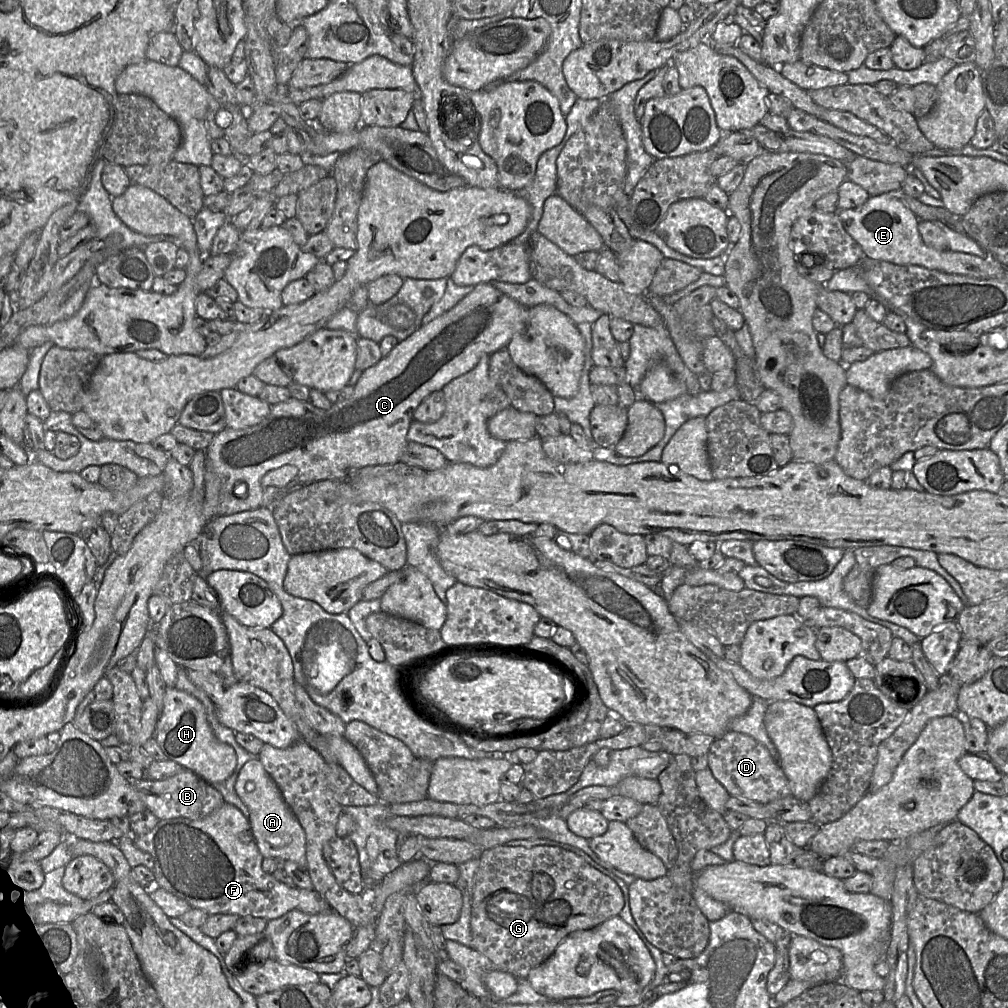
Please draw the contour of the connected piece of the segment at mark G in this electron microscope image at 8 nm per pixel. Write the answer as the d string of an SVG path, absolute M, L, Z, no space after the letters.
M499 845L483 851L479 858L479 866L474 877L471 904L471 932L474 940L474 949L488 957L499 970L511 973L517 979L526 979L529 972L545 962L570 933L583 929L591 929L613 916L619 916L624 907L624 903L624 895L618 884L573 852L556 846L534 846L527 848L522 846Z

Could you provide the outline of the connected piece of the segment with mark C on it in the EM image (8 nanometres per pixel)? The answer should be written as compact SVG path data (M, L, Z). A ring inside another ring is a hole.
M480 283L474 286L473 290L457 303L450 310L440 315L433 321L421 325L415 330L409 337L404 339L391 350L391 352L382 357L381 360L374 366L364 370L353 386L354 391L347 399L333 404L329 409L320 409L313 406L308 401L301 401L290 398L285 402L278 403L271 406L269 414L258 424L245 428L243 430L234 430L226 428L218 434L215 434L209 446L205 449L206 460L210 462L215 472L221 477L223 481L223 487L221 490L220 504L218 506L218 515L230 515L239 512L245 512L254 510L259 507L271 507L273 502L287 492L288 489L279 489L278 487L267 487L261 486L260 480L267 472L278 469L285 465L292 465L297 467L298 474L293 480L292 485L302 486L309 483L321 481L321 480L340 480L345 481L347 477L350 477L350 472L358 470L366 466L376 465L387 465L395 464L400 461L400 457L407 444L407 433L410 425L413 422L413 412L418 405L432 392L441 390L447 383L453 379L469 372L479 363L480 359L484 356L488 356L495 351L506 348L509 341L518 333L522 332L528 322L528 308L521 305L511 297L503 294L501 291L496 289L491 283Z

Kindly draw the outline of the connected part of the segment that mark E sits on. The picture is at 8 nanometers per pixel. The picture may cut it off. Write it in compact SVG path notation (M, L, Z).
M895 193L870 198L854 209L838 210L837 214L847 233L861 246L865 256L896 265L917 265L949 274L977 279L991 279L1006 272L995 260L951 250L937 251L928 247L918 230L920 220Z

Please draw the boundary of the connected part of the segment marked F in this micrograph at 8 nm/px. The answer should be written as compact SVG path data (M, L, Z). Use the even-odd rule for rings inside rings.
M223 803L212 814L199 820L173 818L159 820L157 825L140 836L134 836L134 844L149 853L154 860L155 885L179 898L192 908L205 911L208 915L235 914L239 917L253 916L273 920L294 909L308 914L318 914L332 910L331 906L315 890L307 890L286 885L262 869L263 855L258 849L250 822L237 807Z

